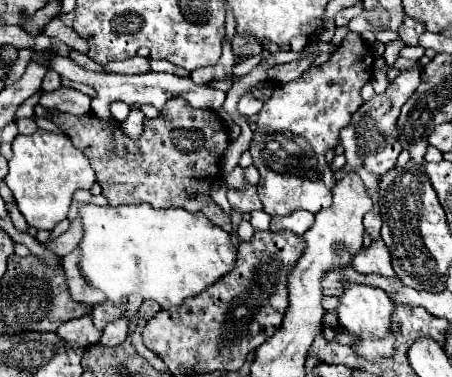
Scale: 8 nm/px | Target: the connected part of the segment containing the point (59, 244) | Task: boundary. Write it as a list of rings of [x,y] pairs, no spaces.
[[[79,217],[71,220],[68,231],[55,240],[45,242],[47,248],[59,256],[66,256],[72,252],[83,236],[83,225]]]

